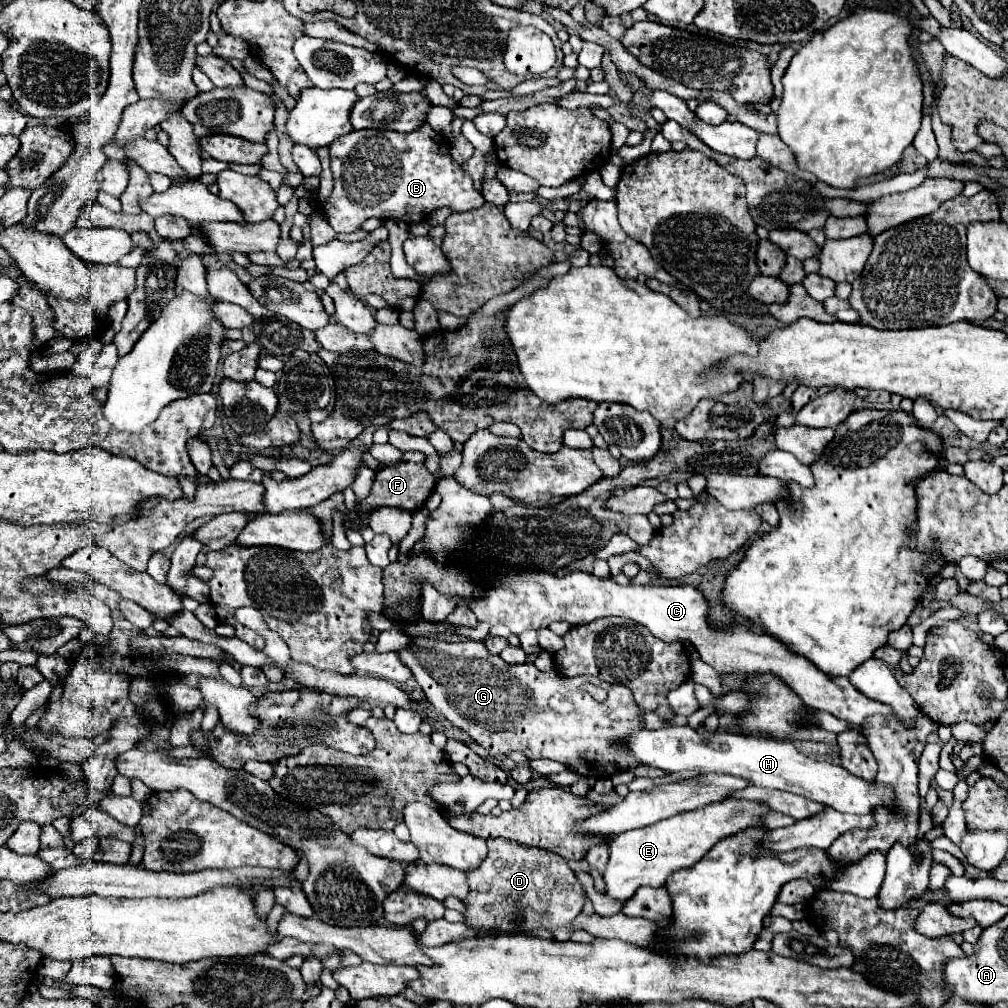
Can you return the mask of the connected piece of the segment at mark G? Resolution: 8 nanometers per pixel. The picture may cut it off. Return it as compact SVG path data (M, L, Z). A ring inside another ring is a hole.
M421 638L421 642L413 640L397 650L397 656L411 668L431 706L493 754L505 756L511 750L519 750L531 760L551 758L571 768L583 760L589 764L613 762L619 770L639 764L633 758L617 758L609 750L613 738L625 738L629 730L643 728L639 718L641 710L633 702L631 690L621 684L607 684L597 676L565 678L555 674L555 670L541 672L535 664L511 666L499 656L491 656L483 642L473 640L447 642ZM585 682L605 688L609 698L595 702L581 690Z

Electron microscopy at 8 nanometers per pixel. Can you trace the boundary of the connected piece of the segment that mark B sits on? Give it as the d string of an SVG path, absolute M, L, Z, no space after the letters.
M427 122L409 132L391 132L391 130L353 130L345 134L345 138L337 138L337 142L329 144L331 150L331 168L333 168L333 190L325 200L325 218L333 226L335 232L351 234L363 226L369 218L397 218L407 224L427 220L437 208L451 208L455 212L469 212L481 208L485 198L479 190L475 190L469 174L457 166L447 152L447 138L435 132Z

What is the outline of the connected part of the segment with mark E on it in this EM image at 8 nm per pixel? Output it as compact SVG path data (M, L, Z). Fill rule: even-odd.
M725 798L721 802L681 812L671 818L665 818L657 824L645 826L641 830L631 830L619 834L609 840L609 862L603 870L605 890L603 896L611 900L625 902L629 900L637 888L653 886L659 888L665 884L665 878L673 874L673 870L693 866L699 862L709 846L717 842L717 838L725 838L725 834L735 834L737 830L745 830L745 826L763 826L759 816L769 808L757 806L757 802L741 802L739 798Z

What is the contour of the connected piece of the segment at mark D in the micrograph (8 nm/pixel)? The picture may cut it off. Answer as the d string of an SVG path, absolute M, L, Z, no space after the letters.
M487 840L489 852L479 868L467 872L469 894L465 904L465 926L477 934L517 934L537 928L569 928L581 914L585 892L567 860L559 854L509 842Z

